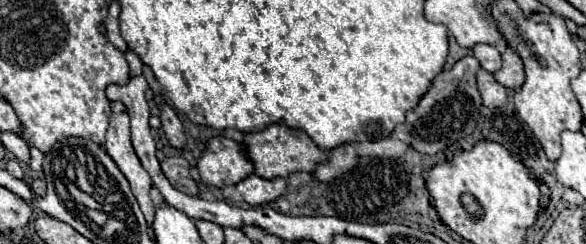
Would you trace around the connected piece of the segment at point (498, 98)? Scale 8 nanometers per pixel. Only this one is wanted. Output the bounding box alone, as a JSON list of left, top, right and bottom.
[478,70,508,108]

